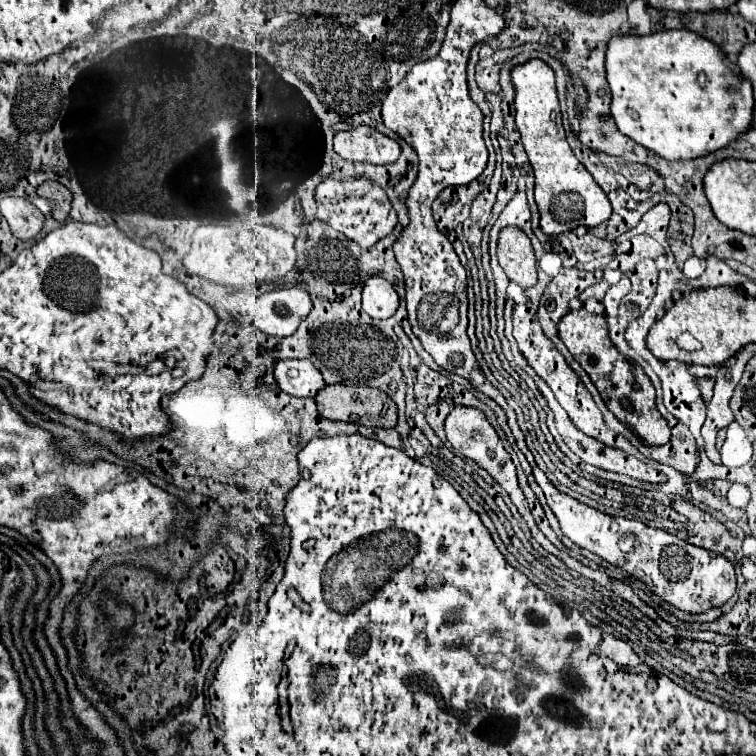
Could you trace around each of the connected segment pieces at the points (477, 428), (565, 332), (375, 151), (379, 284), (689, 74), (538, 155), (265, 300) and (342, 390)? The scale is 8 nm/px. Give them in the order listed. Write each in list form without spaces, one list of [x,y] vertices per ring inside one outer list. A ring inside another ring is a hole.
[[[454,406],[452,408],[452,412],[448,414],[448,418],[444,420],[444,430],[446,430],[446,438],[448,438],[448,442],[454,446],[454,450],[458,450],[460,454],[464,454],[466,458],[470,458],[470,460],[474,460],[478,466],[482,466],[508,494],[510,494],[510,498],[512,498],[512,502],[516,504],[516,508],[518,508],[518,512],[522,514],[522,518],[526,520],[526,524],[528,524],[528,528],[530,528],[530,532],[532,532],[532,536],[542,544],[542,548],[544,550],[548,550],[550,554],[554,554],[556,558],[560,558],[570,570],[576,570],[578,574],[582,574],[587,578],[592,578],[592,580],[596,580],[596,582],[600,582],[604,588],[608,588],[608,590],[612,590],[614,594],[618,594],[620,598],[624,598],[626,602],[632,602],[632,606],[636,606],[640,612],[644,612],[646,616],[650,616],[652,620],[656,620],[656,622],[660,622],[660,628],[666,632],[666,634],[670,634],[670,636],[678,636],[678,638],[694,638],[696,636],[696,632],[690,632],[690,630],[680,630],[680,628],[674,628],[674,626],[670,626],[668,622],[664,622],[656,612],[654,612],[654,608],[650,608],[648,604],[644,604],[634,592],[632,592],[632,588],[626,584],[626,582],[620,582],[620,580],[612,580],[612,578],[608,578],[604,572],[600,572],[599,570],[592,570],[587,566],[584,566],[582,562],[578,562],[576,558],[572,558],[570,554],[566,554],[566,552],[562,552],[562,550],[558,550],[540,530],[538,530],[538,526],[536,526],[536,522],[534,522],[534,516],[532,516],[532,512],[530,512],[530,508],[528,508],[528,502],[526,502],[526,498],[524,498],[524,494],[522,494],[522,490],[520,490],[520,486],[518,486],[518,480],[516,480],[516,466],[514,466],[514,462],[512,462],[512,458],[510,458],[510,454],[504,450],[504,446],[502,446],[502,440],[500,440],[500,436],[498,436],[498,432],[496,432],[496,428],[488,422],[488,418],[486,418],[486,414],[480,410],[480,408],[472,408],[472,406]]]
[[[584,308],[572,310],[562,316],[558,324],[558,336],[572,352],[572,356],[580,362],[580,366],[588,372],[588,376],[600,390],[606,406],[622,424],[630,426],[648,446],[660,446],[670,440],[670,428],[656,408],[656,394],[650,378],[638,364],[628,362],[616,350],[616,346],[612,346],[604,314],[590,314]]]
[[[368,126],[350,128],[348,132],[336,132],[334,150],[344,160],[370,164],[390,164],[400,156],[400,144],[396,140]]]
[[[380,276],[368,278],[362,290],[362,308],[372,318],[390,318],[398,310],[398,294],[394,286]]]
[[[664,30],[648,36],[616,36],[608,44],[606,72],[612,92],[612,116],[618,130],[666,160],[700,158],[728,146],[752,128],[752,84],[740,78],[720,46],[696,32]]]
[[[530,60],[512,70],[512,82],[516,86],[516,126],[536,176],[536,204],[540,210],[542,232],[562,234],[574,230],[578,224],[592,228],[606,222],[612,212],[610,202],[588,170],[580,166],[580,160],[572,154],[572,148],[566,142],[554,70],[544,60]]]
[[[278,288],[264,292],[248,310],[248,320],[262,332],[272,336],[290,336],[312,310],[312,300],[306,290]]]
[[[334,384],[334,386],[324,386],[318,396],[316,396],[316,404],[318,404],[318,412],[326,418],[326,420],[336,420],[336,422],[354,422],[354,424],[362,424],[368,428],[394,428],[398,422],[398,408],[392,402],[392,398],[376,388],[368,388],[368,386],[342,386],[342,384]]]

